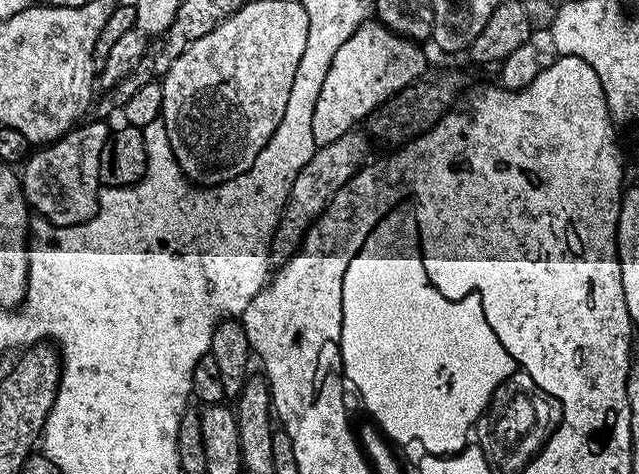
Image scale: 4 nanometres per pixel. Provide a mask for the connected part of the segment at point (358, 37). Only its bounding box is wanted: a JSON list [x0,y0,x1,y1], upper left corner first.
[324,20,424,97]

